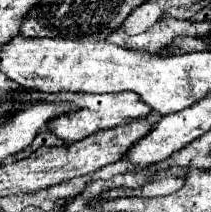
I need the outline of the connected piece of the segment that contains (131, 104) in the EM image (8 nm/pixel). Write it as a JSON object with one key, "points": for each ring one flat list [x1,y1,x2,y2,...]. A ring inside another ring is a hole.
{"points":[[35,92,35,98,39,98,39,100,69,100,69,102,77,104,81,108,75,114,65,114,65,116,55,118,47,126,51,132,55,132,65,142,83,140,83,138,99,132,99,130,109,130,109,128,125,126,127,122,141,120,141,118,147,118,151,114,151,108,147,104,143,104,139,94,135,94,135,92,117,92,117,94,75,94,75,92,43,94,43,92]]}

